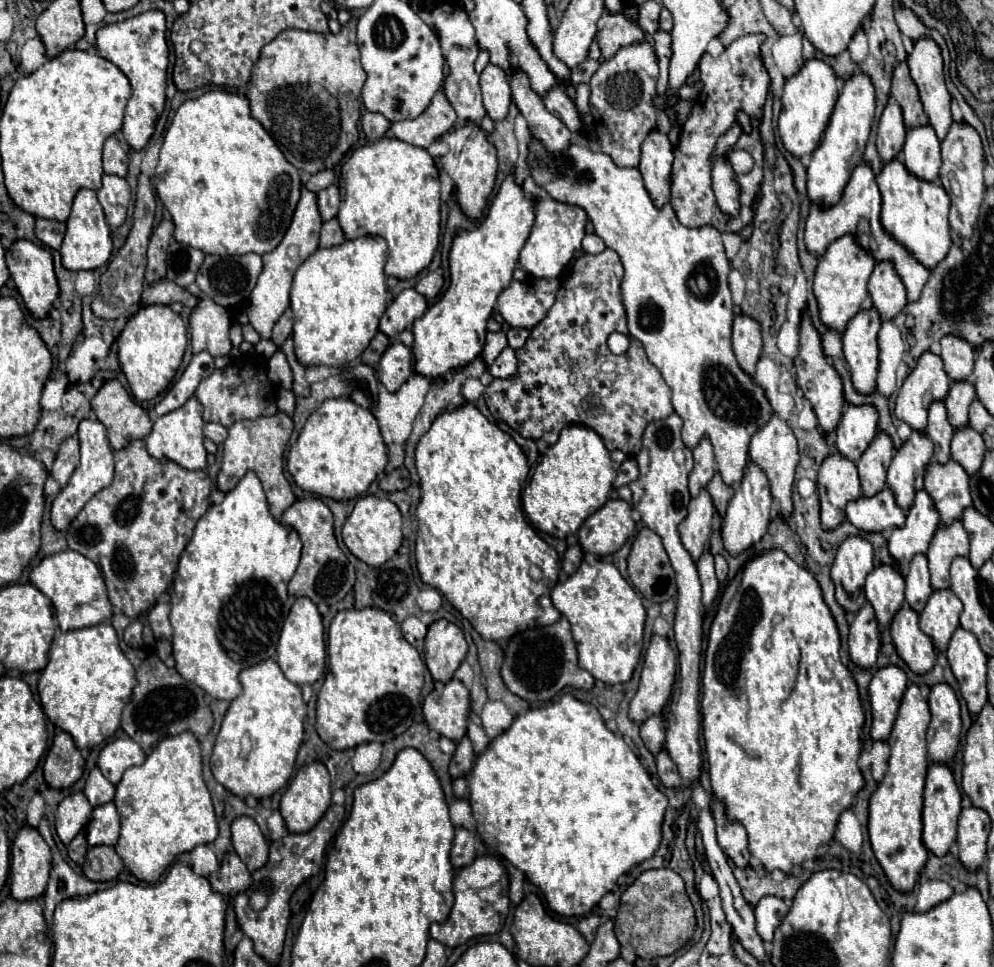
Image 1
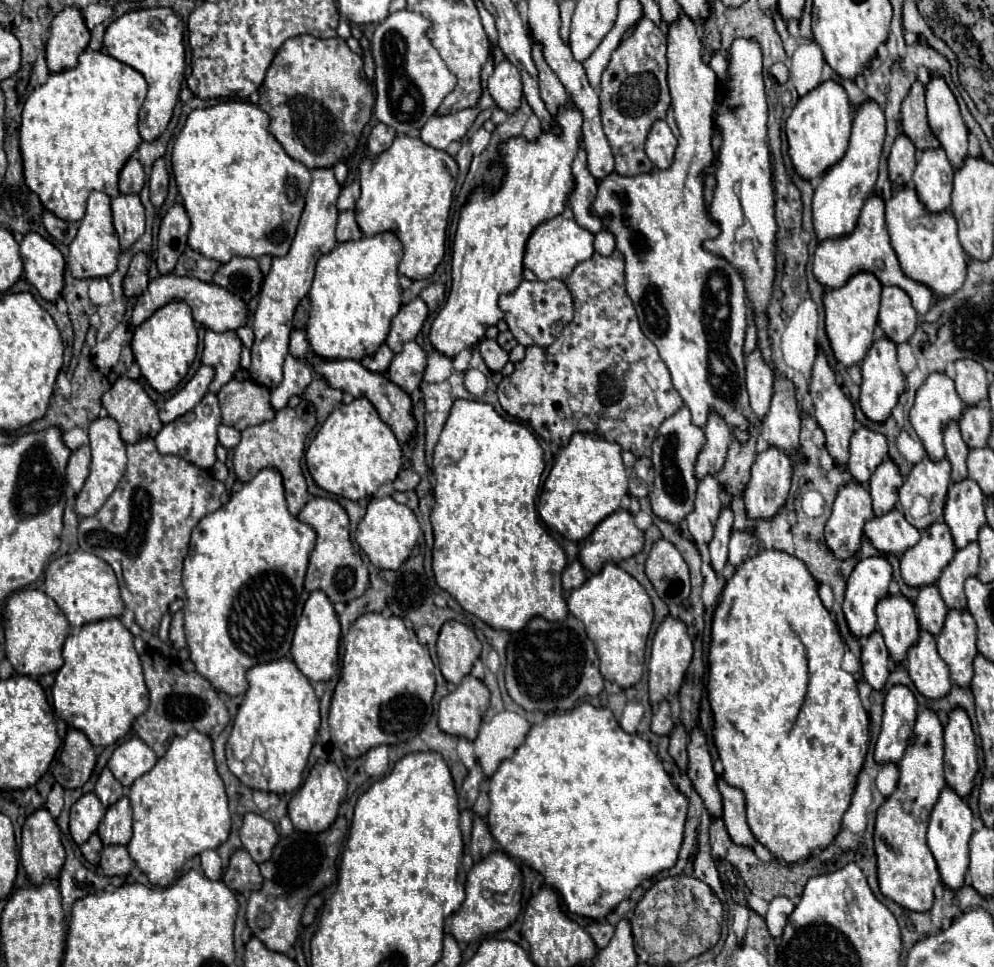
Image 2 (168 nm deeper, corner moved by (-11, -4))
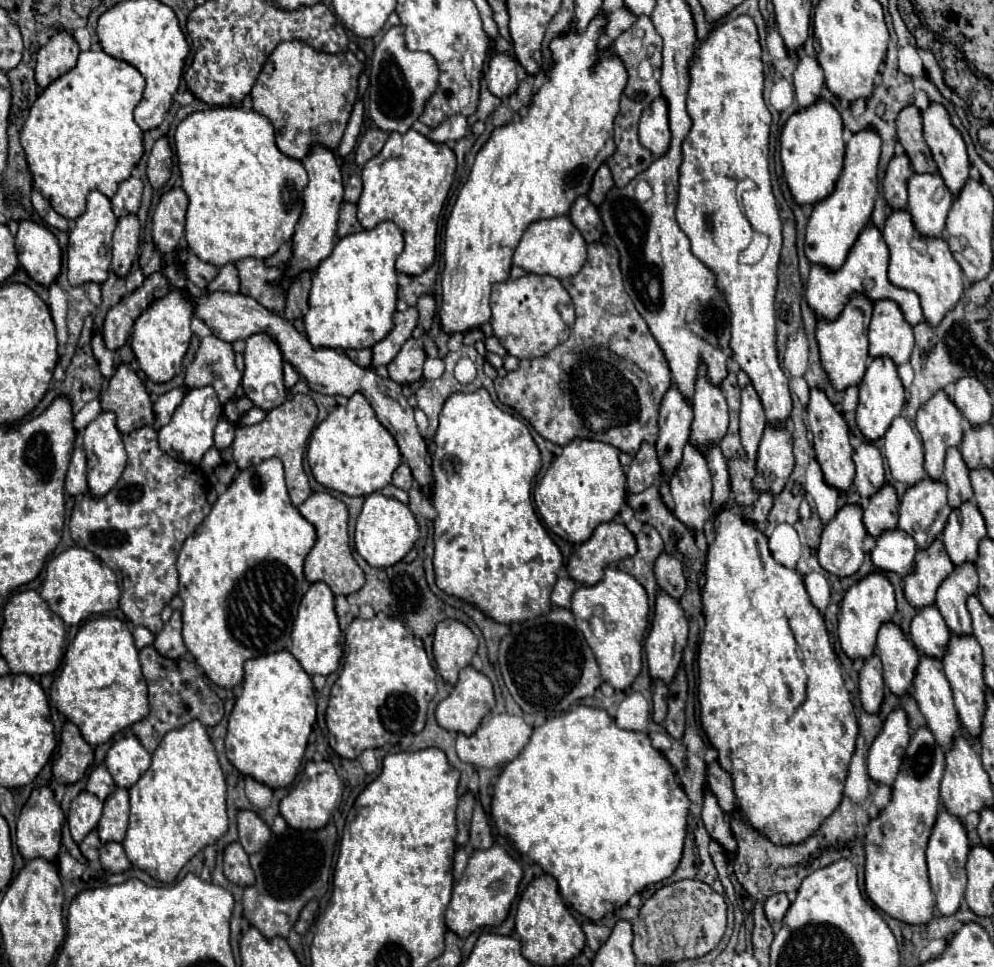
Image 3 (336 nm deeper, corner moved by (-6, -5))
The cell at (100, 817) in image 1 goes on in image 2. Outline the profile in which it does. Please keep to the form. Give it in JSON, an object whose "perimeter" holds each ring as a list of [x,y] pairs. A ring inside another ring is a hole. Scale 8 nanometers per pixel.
{"perimeter":[[[123,796],[111,808],[107,808],[107,814],[101,820],[97,832],[105,846],[129,844],[129,840],[131,840],[131,804],[129,804],[127,796]]]}

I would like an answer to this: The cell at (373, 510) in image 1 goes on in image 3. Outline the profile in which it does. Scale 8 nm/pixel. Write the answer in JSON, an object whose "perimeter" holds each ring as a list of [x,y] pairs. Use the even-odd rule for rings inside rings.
{"perimeter":[[[372,493],[366,497],[364,507],[358,515],[356,521],[356,533],[354,533],[354,543],[356,551],[372,565],[378,569],[386,569],[406,557],[406,553],[414,547],[416,539],[420,537],[420,527],[408,509],[408,505],[388,499],[382,493]]]}

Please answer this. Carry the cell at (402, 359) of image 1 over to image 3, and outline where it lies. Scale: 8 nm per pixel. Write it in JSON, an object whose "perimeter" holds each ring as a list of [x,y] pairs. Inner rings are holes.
{"perimeter":[[[408,339],[400,353],[394,357],[394,361],[388,365],[388,375],[392,381],[400,385],[410,385],[422,377],[422,365],[424,365],[424,349],[416,343],[416,339]]]}

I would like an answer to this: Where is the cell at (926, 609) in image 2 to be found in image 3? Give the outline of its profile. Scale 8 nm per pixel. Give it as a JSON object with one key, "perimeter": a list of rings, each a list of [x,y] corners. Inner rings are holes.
{"perimeter":[[[926,605],[916,613],[910,625],[910,637],[920,653],[942,659],[946,641],[950,639],[950,629],[936,605]]]}

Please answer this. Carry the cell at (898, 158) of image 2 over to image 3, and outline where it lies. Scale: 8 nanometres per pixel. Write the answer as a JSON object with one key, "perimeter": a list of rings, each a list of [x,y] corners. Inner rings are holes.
{"perimeter":[[[894,155],[888,163],[886,177],[882,181],[884,197],[890,203],[892,209],[904,209],[906,207],[906,181],[912,175],[912,165],[908,155]]]}

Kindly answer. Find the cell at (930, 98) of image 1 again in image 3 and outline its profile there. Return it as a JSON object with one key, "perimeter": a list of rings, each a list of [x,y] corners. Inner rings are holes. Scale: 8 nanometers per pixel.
{"perimeter":[[[930,103],[922,113],[924,139],[934,155],[938,173],[942,175],[946,187],[958,195],[968,179],[968,153],[960,131],[952,125],[948,111],[940,103]]]}

